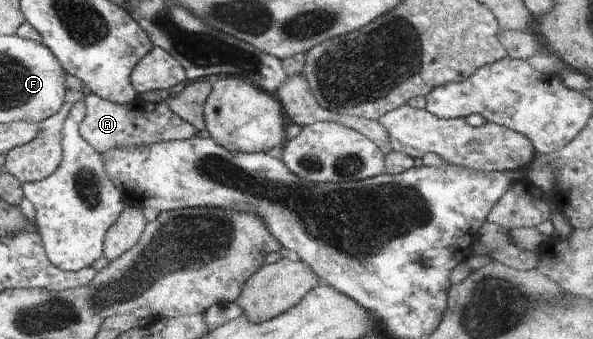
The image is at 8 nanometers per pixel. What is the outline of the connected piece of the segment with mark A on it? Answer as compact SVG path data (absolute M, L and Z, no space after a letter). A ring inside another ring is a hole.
M90 93L84 102L86 113L80 124L79 134L100 154L111 149L144 147L159 141L190 139L197 136L196 128L186 120L180 119L167 106L167 100L160 104L151 104L142 100L127 104L115 104Z

